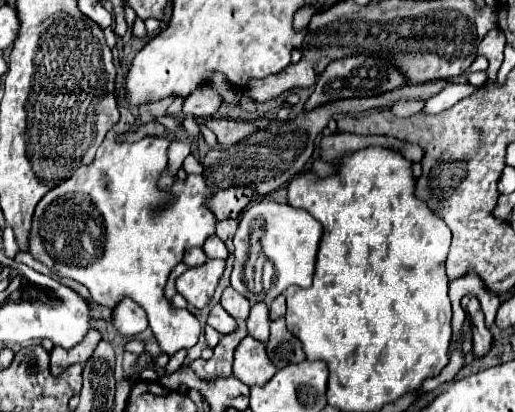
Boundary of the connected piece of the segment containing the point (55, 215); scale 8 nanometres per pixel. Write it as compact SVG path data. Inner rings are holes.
M155 136L133 144L105 140L91 164L81 166L73 178L49 190L37 204L29 234L29 254L43 262L53 274L83 284L101 306L113 308L121 298L133 298L133 302L147 312L159 348L167 356L173 356L177 350L189 350L197 344L201 324L189 310L173 308L163 296L163 288L169 272L183 260L185 250L203 246L203 242L215 234L215 216L205 208L205 200L215 194L215 188L209 188L203 176L189 174L185 180L177 180L173 188L159 190L157 178L167 168L167 148L169 138ZM73 194L89 196L93 206L101 210L101 258L73 258L73 248L67 244L65 210L65 206L73 202ZM169 196L175 196L175 202L169 202ZM159 204L165 204L165 208L157 210Z

